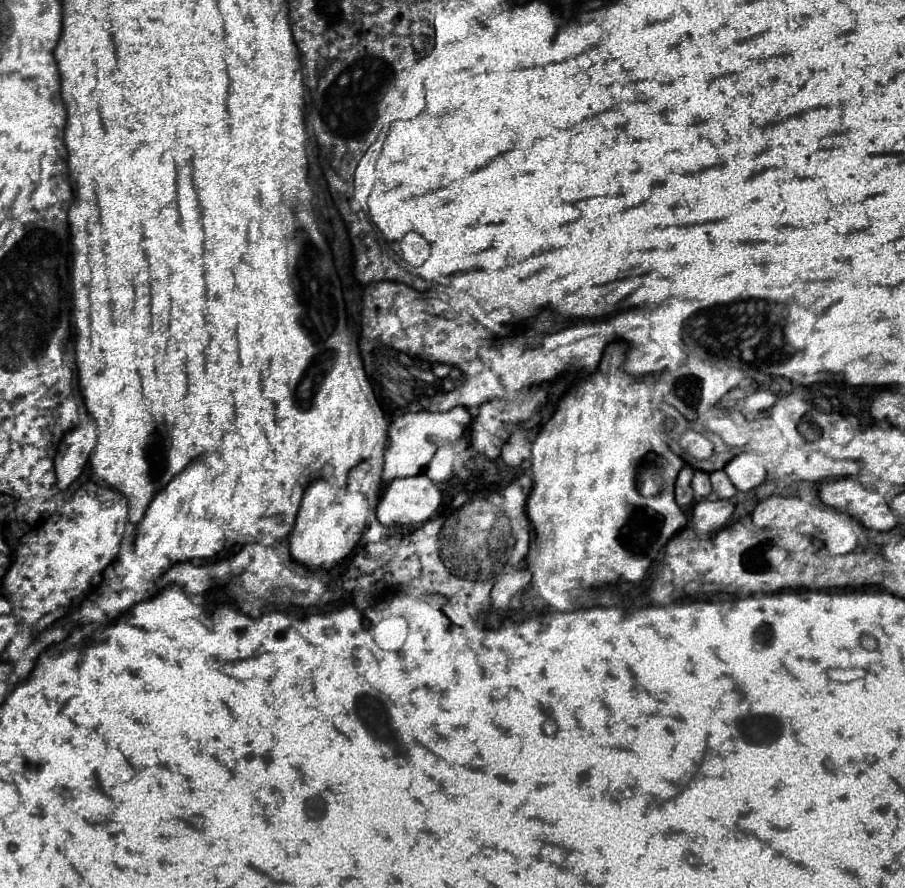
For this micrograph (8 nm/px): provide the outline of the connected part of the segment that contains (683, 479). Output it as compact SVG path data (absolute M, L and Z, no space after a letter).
M686 465L680 471L678 481L676 481L676 501L682 507L692 503L692 499L694 499L694 493L692 493L692 475L694 475L694 469L690 465Z

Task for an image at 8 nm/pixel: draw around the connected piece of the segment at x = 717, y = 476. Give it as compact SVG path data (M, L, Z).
M718 469L716 473L710 473L710 481L712 481L712 485L714 485L714 493L716 493L718 497L722 497L722 499L730 499L730 497L734 497L736 487L732 485L732 481L728 479L728 475L726 475L722 469Z

